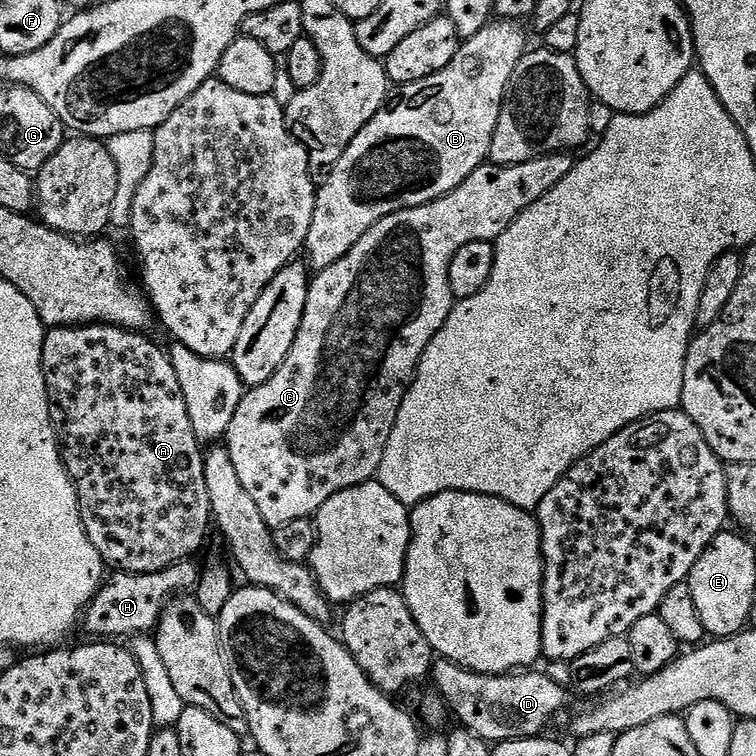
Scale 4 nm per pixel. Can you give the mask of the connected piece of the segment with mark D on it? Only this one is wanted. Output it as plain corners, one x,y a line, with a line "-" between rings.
443,658
437,659
433,663
431,677
435,691
444,698
444,703
454,713
463,727
471,729
483,740
489,742
499,742
501,740
517,740
518,738
530,738
541,735
545,731
544,727
563,710
568,704
569,689
565,685
554,682
549,678
547,671
532,672
536,670
517,670
505,672
498,676
491,676
485,672
471,672
468,668
463,668
461,664
456,664
452,660

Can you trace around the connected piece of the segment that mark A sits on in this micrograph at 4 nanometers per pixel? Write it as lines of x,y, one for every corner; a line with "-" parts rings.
86,324
74,328
50,328
45,331
44,345
42,346
42,358
44,359
44,377
48,387
48,397
50,398
50,418
56,428
56,439
60,442
60,450
64,457
64,469
72,477
72,482
76,486
78,502
80,503
80,513
82,514
82,526
86,526
86,534
90,542
94,542
94,550
103,558
105,565
122,572
133,572
134,574
150,574
151,572
161,572
175,564
181,564
183,560
192,560
195,552
204,544
204,539
208,536
208,527
213,527
212,507
210,506
210,493
206,491
206,470
204,469
205,449
202,447
199,438
194,434
194,426
190,426
190,410
186,410
186,398
182,398
182,386
178,386
178,374
174,374
171,355
164,352
152,340
144,337
145,333
131,328
119,328
113,324

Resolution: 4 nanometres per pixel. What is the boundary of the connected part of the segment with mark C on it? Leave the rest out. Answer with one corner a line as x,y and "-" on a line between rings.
555,152
542,158
534,158
530,162
521,164
494,164
485,162
480,165
470,178
466,178
454,191
431,200
428,204
407,208
401,212
390,214
382,218
358,242
345,256
334,266
321,268
311,277
308,285
308,297
306,298
306,310
302,314
302,326
298,326
298,334
294,338
294,346
290,346
290,354
286,354
286,362
278,366
278,370
266,382
262,382
257,388
248,388
245,391
242,402
238,402
238,410
234,414
234,422
230,422
230,430
226,437
226,447
230,454
230,462
234,462
234,470
246,494
258,506
262,518
266,518
269,528
275,530
284,528
287,524
293,524
299,520
307,520
315,517
319,508
326,506
329,498
334,498
342,490
350,490
350,486
365,484
379,473
382,466
382,458
386,454
386,442
390,442
390,430
394,430
394,422
398,422
398,410
402,410
404,393
416,376
422,354
426,354
426,346
442,330
446,318
450,318
454,307
454,297
450,290
450,262
454,262
454,254
462,250
475,240
487,240
494,242
506,229
513,224
520,214
534,202
541,200
566,174
570,174
573,157
567,152

